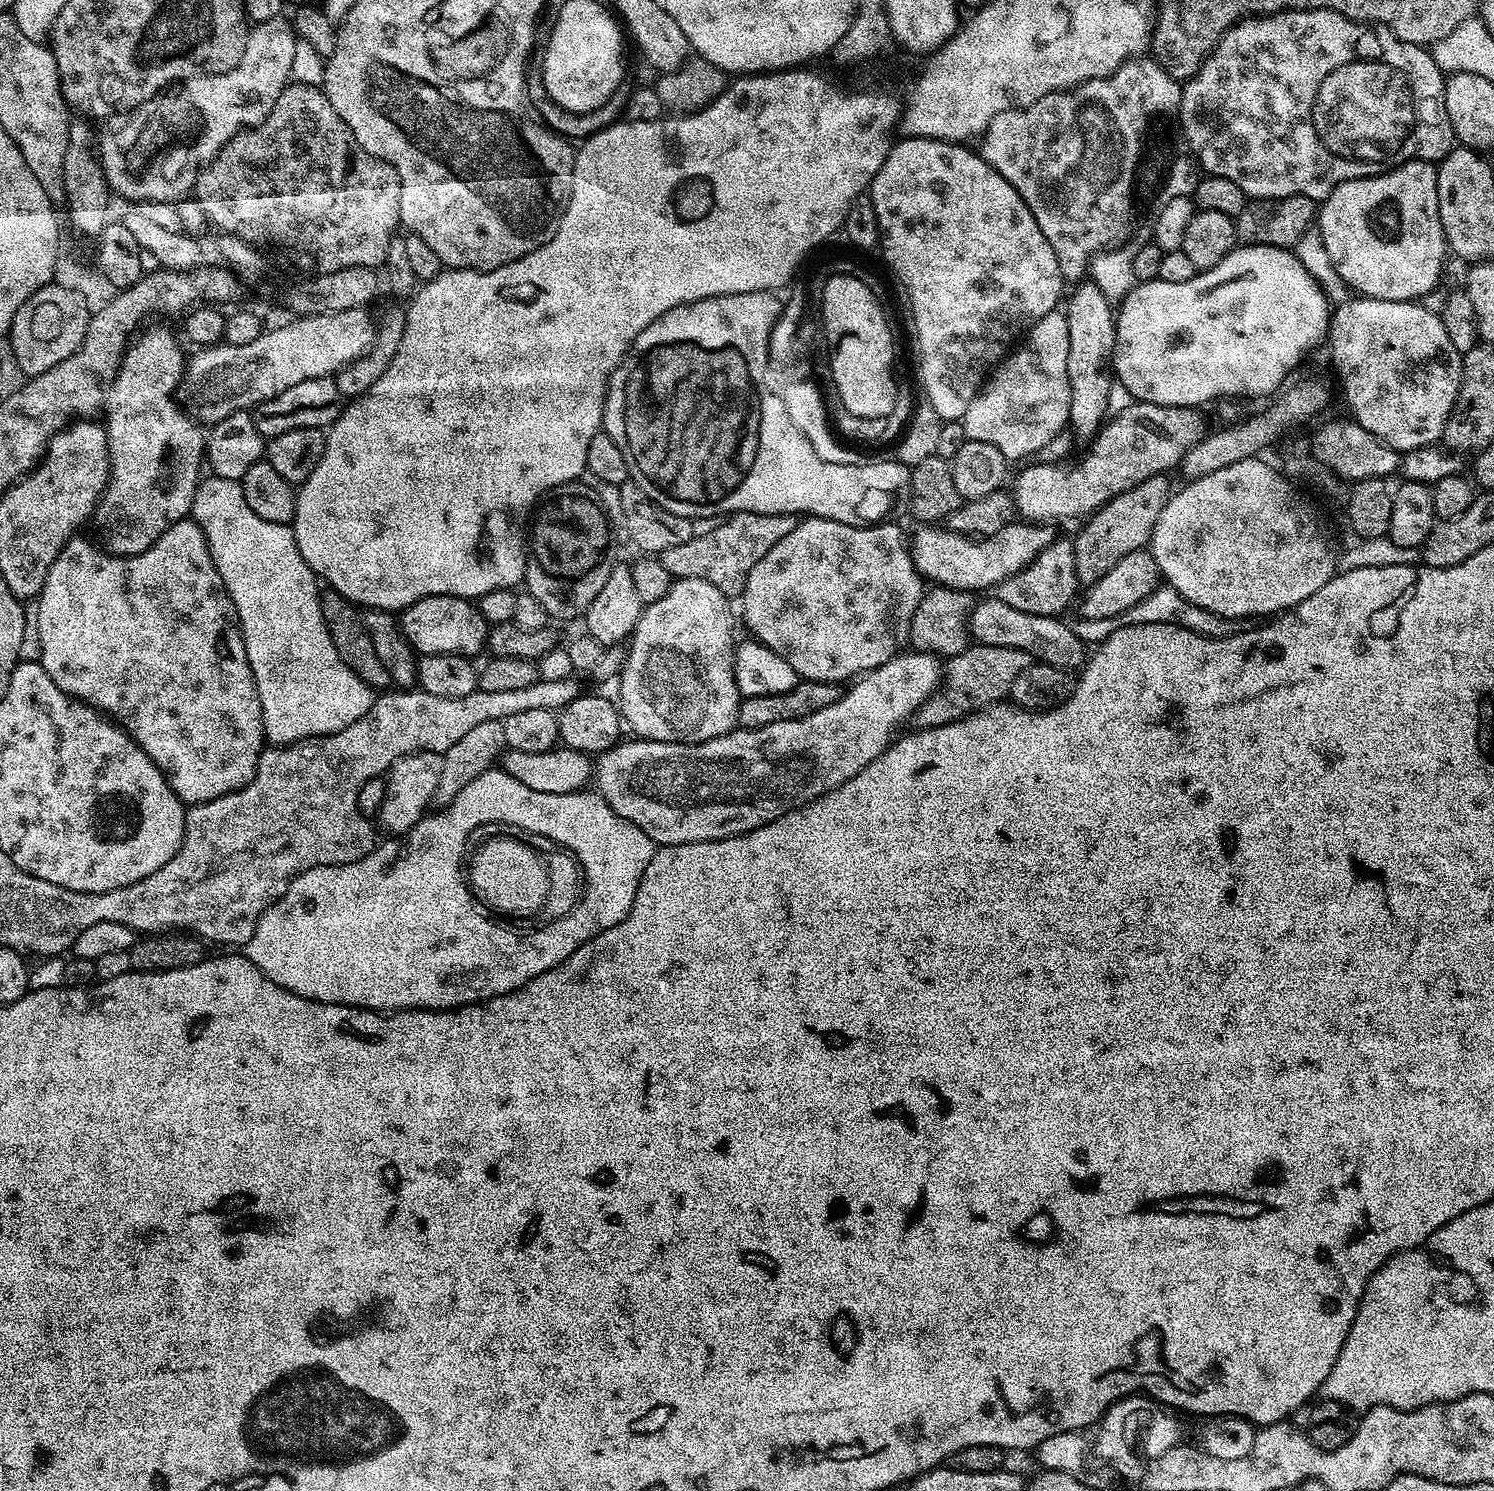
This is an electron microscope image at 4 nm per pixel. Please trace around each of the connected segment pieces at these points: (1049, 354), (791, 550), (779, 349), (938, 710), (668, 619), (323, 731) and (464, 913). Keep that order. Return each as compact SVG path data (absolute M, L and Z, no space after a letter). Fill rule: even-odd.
M1063 310L1046 314L1046 318L1034 322L1019 347L1009 351L996 365L976 393L974 402L970 402L970 410L966 410L962 421L965 437L998 446L1009 462L1042 451L1063 428L1069 427L1068 355L1070 329Z
M821 516L804 518L797 523L794 530L790 530L790 534L786 534L786 538L782 538L782 542L778 542L778 546L770 549L770 554L766 554L754 565L754 570L750 570L750 578L738 600L740 603L740 608L738 604L739 615L740 612L744 615L744 624L752 631L749 633L755 639L759 640L761 644L765 644L770 650L774 650L774 654L778 654L786 662L790 662L790 666L794 666L800 680L830 682L831 684L840 684L848 679L851 681L853 678L860 678L873 672L878 666L890 662L905 651L906 645L909 643L910 622L914 622L914 610L918 610L918 602L924 597L926 584L912 561L909 537L906 532L904 536L903 530L892 523L843 524Z
M800 288L791 290L781 307L779 318L771 328L770 346L767 348L767 364L765 371L766 390L776 400L782 402L784 414L790 418L792 425L796 426L800 435L805 439L810 448L814 449L818 458L834 465L860 466L864 462L864 456L844 445L833 432L827 412L824 408L823 393L809 382L810 366L807 360L800 354L800 344L797 338L799 322L804 317L806 308L806 293Z
M973 643L962 654L951 657L943 665L942 679L939 688L914 715L911 723L917 729L937 728L950 722L958 722L962 718L983 712L992 704L1001 703L1011 693L1014 678L1033 664L1033 658L1026 650L1018 650L1010 646L986 646Z
M686 578L685 580L673 579L672 585L662 598L658 598L658 602L647 605L641 611L640 621L636 624L630 637L630 643L627 645L628 657L624 663L624 669L620 672L618 683L620 683L620 700L618 699L618 707L623 723L633 728L635 735L642 740L653 740L654 742L674 742L675 744L697 744L698 742L706 742L710 738L718 738L725 736L728 732L733 731L737 727L736 719L738 718L738 710L740 709L740 701L742 699L736 679L734 678L734 670L732 669L732 658L734 655L734 639L732 640L732 612L734 616L734 608L730 605L729 597L722 594L722 590L718 590L718 586L710 586L710 582L702 582L702 578Z
M214 475L201 479L194 494L190 518L202 530L202 534L210 546L214 566L226 586L228 597L232 599L236 607L236 613L240 619L240 632L244 635L246 658L250 662L250 670L254 674L254 682L258 686L258 698L262 702L262 722L264 723L267 743L272 746L296 744L299 740L308 740L312 736L329 736L338 730L346 730L346 726L350 726L350 722L358 722L358 718L362 718L362 714L366 714L366 710L370 710L374 699L374 690L366 682L362 682L362 678L358 678L358 674L354 674L354 670L350 670L350 666L346 666L346 662L342 662L338 650L334 650L330 630L326 630L326 622L322 618L321 585L318 583L318 578L310 570L310 566L306 566L306 558L302 558L302 554L298 550L296 535L292 532L291 527L278 522L266 522L266 518L258 518L258 514L254 514L254 510L250 510L250 505L246 503L246 494L242 494L240 481Z
M496 766L489 768L487 772L478 774L478 778L474 778L474 782L470 782L462 790L458 790L458 798L454 798L454 802L450 802L446 807L433 811L420 819L406 833L404 841L406 842L401 846L400 852L394 853L393 856L391 846L380 842L370 854L366 854L366 858L362 858L358 862L311 868L301 876L294 877L288 884L286 894L282 894L282 898L274 901L258 918L254 934L242 946L242 955L250 962L254 962L254 966L262 969L278 986L282 986L302 998L310 998L323 1004L348 1004L352 1008L367 1008L385 1014L410 1008L447 1010L463 1008L466 1004L479 1004L485 1000L492 1000L496 996L510 994L521 988L526 982L538 978L538 974L546 974L546 970L554 970L554 966L566 962L566 958L570 958L570 954L574 954L574 950L578 950L578 946L582 946L588 940L593 940L595 936L602 934L602 930L610 930L610 926L618 926L618 922L622 922L622 918L626 918L626 914L630 914L630 906L634 906L634 894L638 894L642 874L646 870L646 866L650 866L650 858L654 858L658 847L645 832L638 830L638 826L634 826L634 822L614 814L614 810L602 799L599 792L581 790L570 794L542 794L530 790L530 786L522 786L522 782L518 782L518 778L510 778L510 774L506 774ZM483 824L517 824L522 826L522 830L530 830L530 834L542 834L542 838L550 838L561 848L571 852L576 858L576 863L584 867L584 881L586 882L584 904L580 904L580 908L572 911L572 916L568 916L568 920L560 920L560 924L552 924L552 928L544 928L544 932L536 932L536 936L523 936L523 934L516 936L514 930L506 930L502 925L482 918L470 906L470 890L466 890L466 886L462 882L462 861L466 838L470 838L470 834L474 834L474 830L478 830L478 826Z

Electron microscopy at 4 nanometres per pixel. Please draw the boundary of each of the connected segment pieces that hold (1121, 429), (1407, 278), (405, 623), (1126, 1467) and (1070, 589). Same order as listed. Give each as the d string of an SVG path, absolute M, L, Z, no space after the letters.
M1134 402L1122 414L1111 417L1104 427L1092 437L1081 460L1073 464L1032 464L1016 476L1016 485L1010 488L1016 510L1021 521L1029 524L1051 524L1056 520L1076 520L1087 518L1108 500L1113 500L1123 492L1129 492L1138 482L1146 478L1162 476L1179 465L1180 459L1206 435L1201 413L1194 408L1167 408L1157 404Z
M1405 160L1397 168L1390 169L1377 176L1369 175L1366 178L1357 180L1347 180L1335 188L1327 196L1318 208L1318 227L1322 234L1322 242L1326 242L1326 251L1330 254L1330 262L1334 262L1334 270L1342 278L1342 282L1348 284L1353 293L1369 300L1389 300L1390 302L1402 302L1403 300L1419 301L1420 296L1424 296L1440 280L1440 275L1444 272L1444 256L1449 255L1448 243L1442 230L1442 218L1438 214L1438 182L1436 181L1435 163L1426 160Z
M424 596L399 613L398 627L400 633L420 656L454 654L455 656L476 658L480 651L482 653L485 651L490 625L482 618L482 614L476 609L476 605L471 599L462 596Z
M1137 1394L1114 1403L1101 1417L1098 1436L1094 1438L1094 1452L1120 1474L1139 1473L1149 1461L1161 1457L1183 1440L1182 1426L1173 1411L1157 1401Z
M1058 538L1053 544L1046 546L1046 550L1042 550L1042 554L1038 554L1038 558L1030 562L1030 566L1018 570L1018 574L996 585L994 596L995 599L1006 602L1006 606L1014 606L1014 610L1023 610L1026 614L1060 616L1071 604L1073 607L1080 587L1080 579L1074 566L1072 540Z

